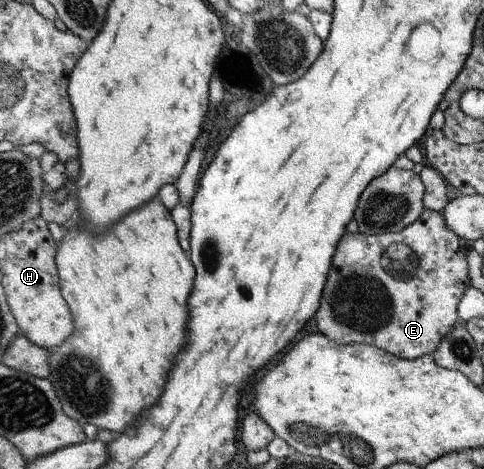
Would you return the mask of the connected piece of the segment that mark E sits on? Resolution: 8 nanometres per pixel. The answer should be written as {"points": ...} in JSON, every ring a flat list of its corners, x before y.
{"points":[[425,209,424,214,417,222,397,233,389,232,377,235,364,235,364,233,352,235,350,233,350,235,346,235,346,239,342,239,342,247,338,247,338,259,334,259,334,271,330,271,330,283,326,283,326,299,322,299,322,307,318,309,316,327,320,329,320,333,328,335,329,339,336,340,337,343,372,345,408,360,431,355,437,351,442,339,450,333,450,327,454,325,454,321,458,317,458,313,456,313,458,303,466,291,466,279,468,279,468,263,464,257,466,257,466,247,460,245,460,237,454,231,450,231,448,225,444,225,444,219,440,213,430,209]]}

